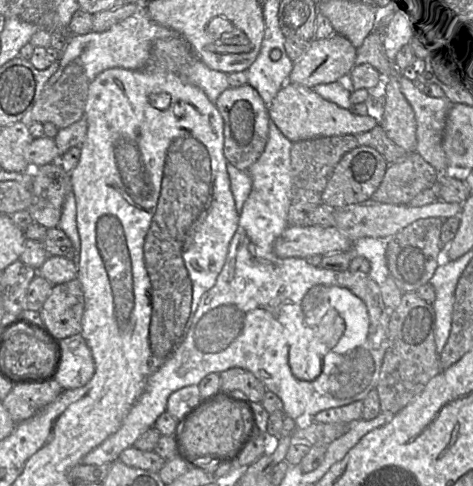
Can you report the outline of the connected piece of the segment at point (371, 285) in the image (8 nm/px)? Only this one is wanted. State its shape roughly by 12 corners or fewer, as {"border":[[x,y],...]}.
{"border":[[271,120],[224,266],[175,355],[81,464],[173,392],[251,372],[293,420],[376,389],[367,273],[280,258],[293,143]]}

